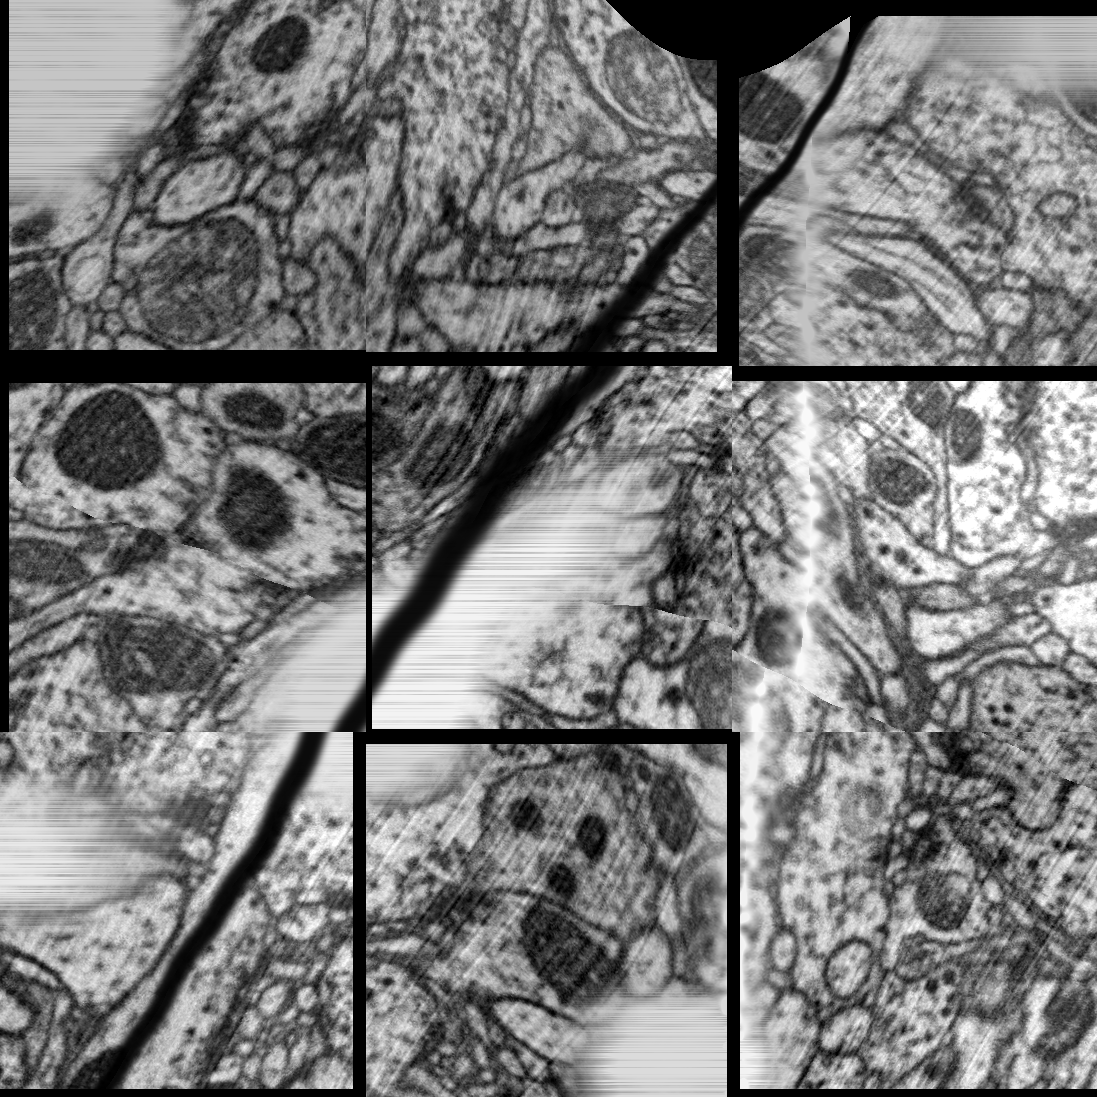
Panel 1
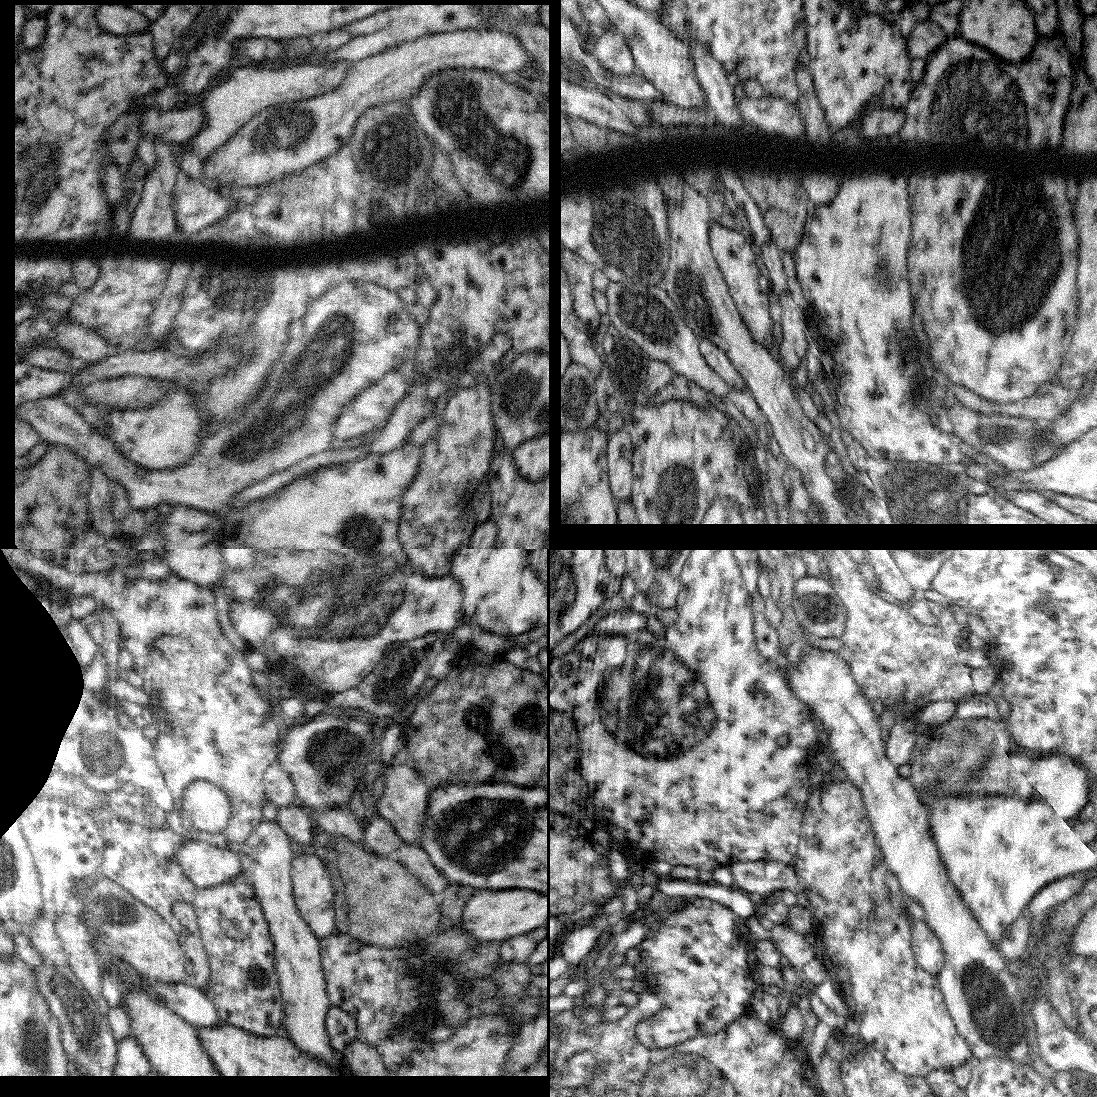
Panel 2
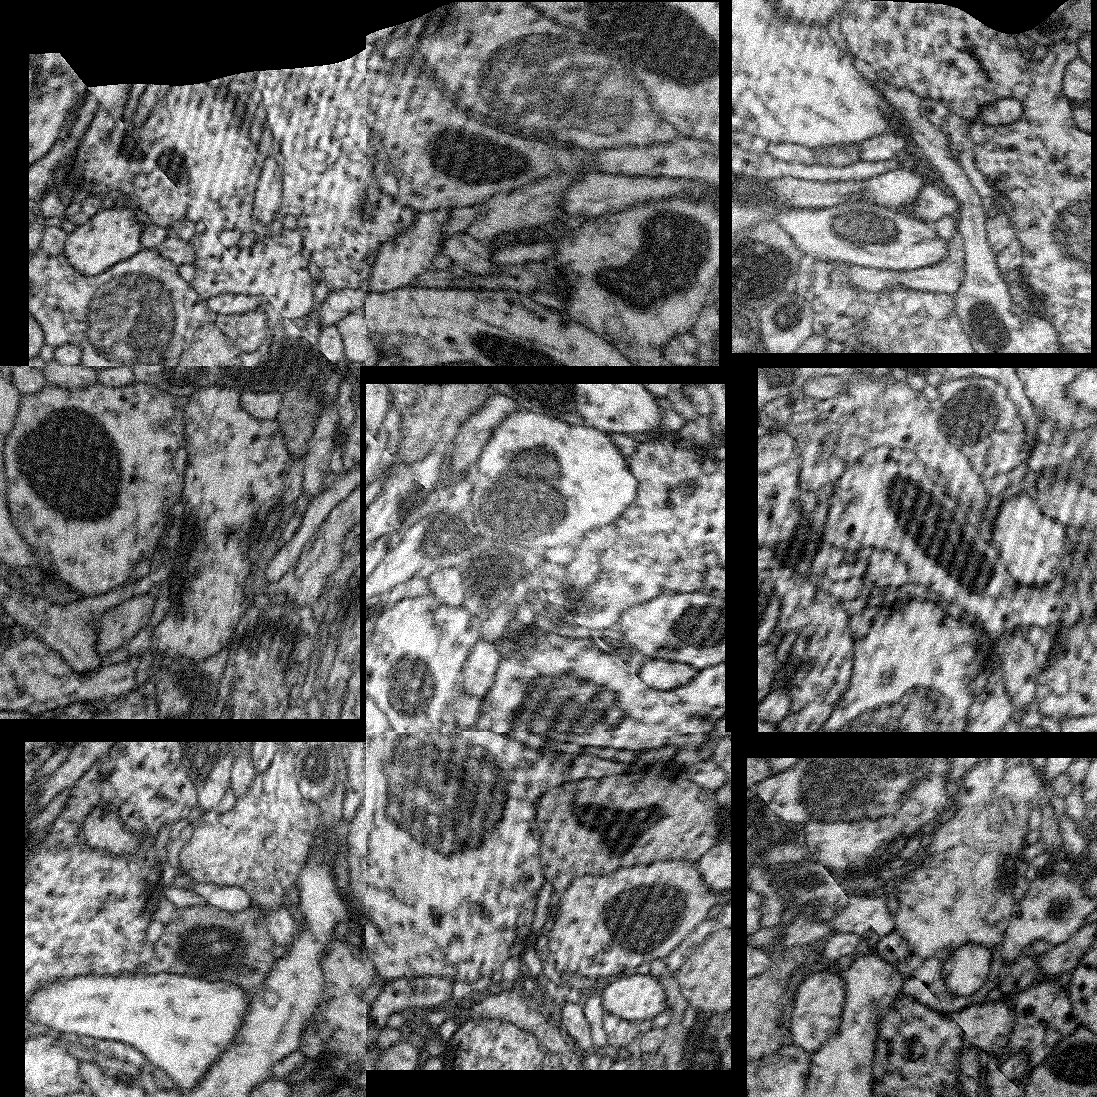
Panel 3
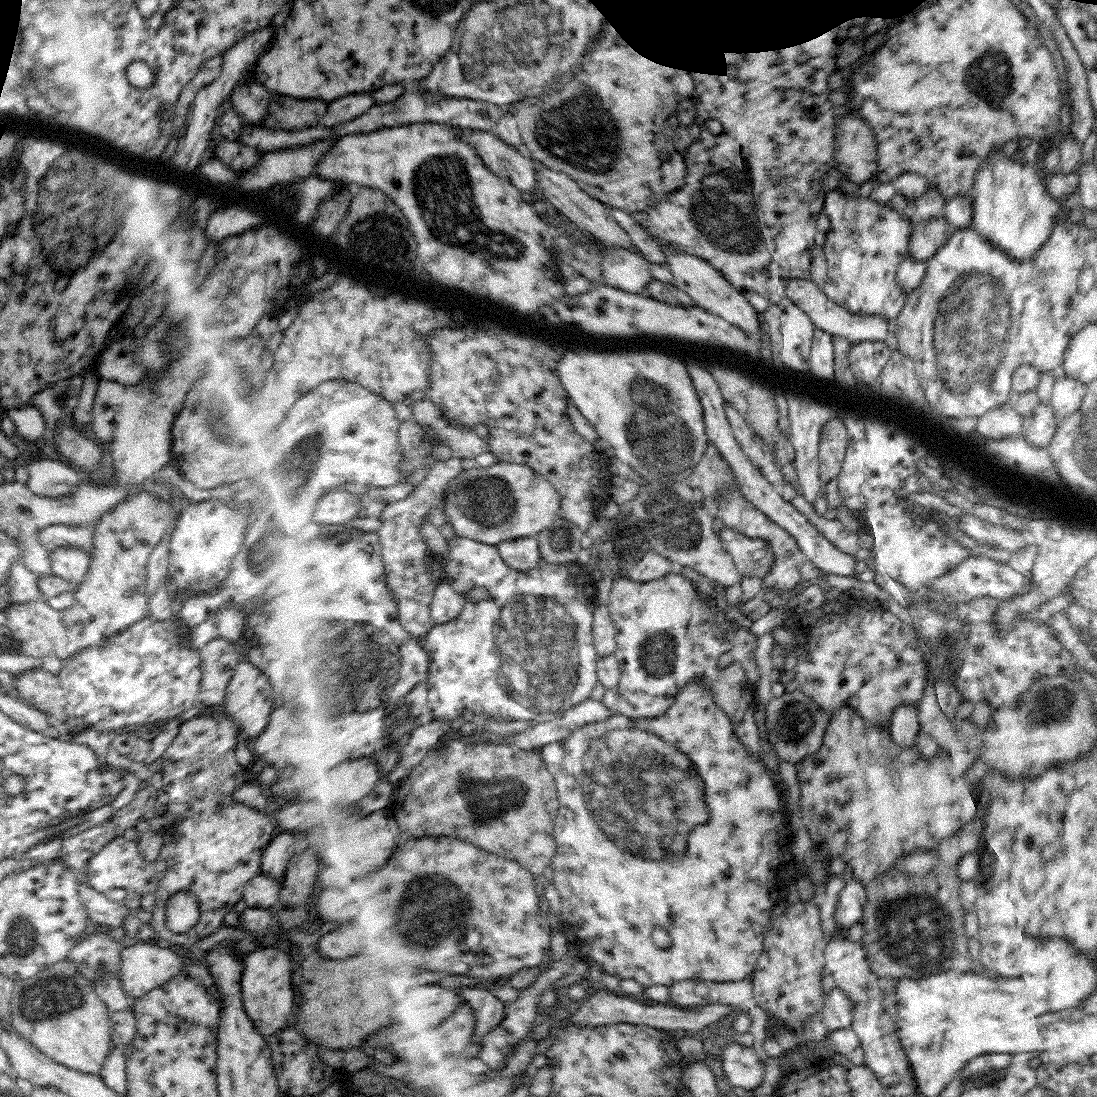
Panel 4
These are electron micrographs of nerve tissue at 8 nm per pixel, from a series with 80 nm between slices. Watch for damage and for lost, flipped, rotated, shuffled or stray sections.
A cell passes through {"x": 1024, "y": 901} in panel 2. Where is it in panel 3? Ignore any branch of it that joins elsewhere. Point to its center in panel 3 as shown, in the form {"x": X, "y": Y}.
{"x": 176, "y": 1022}

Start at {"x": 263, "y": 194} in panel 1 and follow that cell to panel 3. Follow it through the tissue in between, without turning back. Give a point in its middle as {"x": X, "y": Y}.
{"x": 179, "y": 252}

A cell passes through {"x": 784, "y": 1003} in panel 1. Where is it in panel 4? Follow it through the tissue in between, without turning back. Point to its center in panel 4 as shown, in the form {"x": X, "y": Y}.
{"x": 248, "y": 1090}

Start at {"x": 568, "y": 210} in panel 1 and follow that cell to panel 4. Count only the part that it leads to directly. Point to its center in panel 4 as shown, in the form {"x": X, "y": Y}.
{"x": 626, "y": 270}

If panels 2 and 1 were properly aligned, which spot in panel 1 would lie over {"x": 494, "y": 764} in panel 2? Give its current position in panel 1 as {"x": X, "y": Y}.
{"x": 566, "y": 882}

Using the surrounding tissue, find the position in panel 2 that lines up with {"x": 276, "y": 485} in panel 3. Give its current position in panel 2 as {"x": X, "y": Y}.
{"x": 812, "y": 293}

